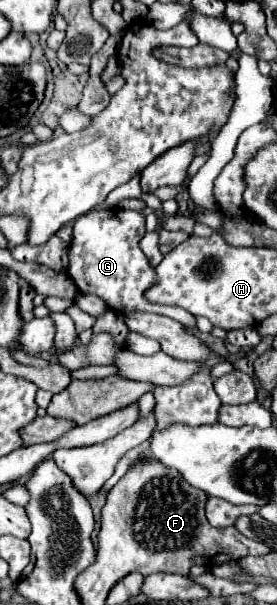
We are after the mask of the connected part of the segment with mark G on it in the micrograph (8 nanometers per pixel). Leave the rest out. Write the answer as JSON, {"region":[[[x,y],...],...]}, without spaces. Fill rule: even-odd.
{"region":[[[91,210],[75,220],[73,226],[73,240],[69,246],[69,276],[73,278],[75,286],[83,294],[97,294],[101,296],[111,310],[117,312],[153,312],[163,314],[185,328],[195,328],[197,320],[193,314],[179,310],[175,306],[159,306],[151,304],[143,298],[143,290],[155,282],[155,270],[151,268],[147,256],[139,248],[139,240],[145,236],[145,216],[135,210]]]}

